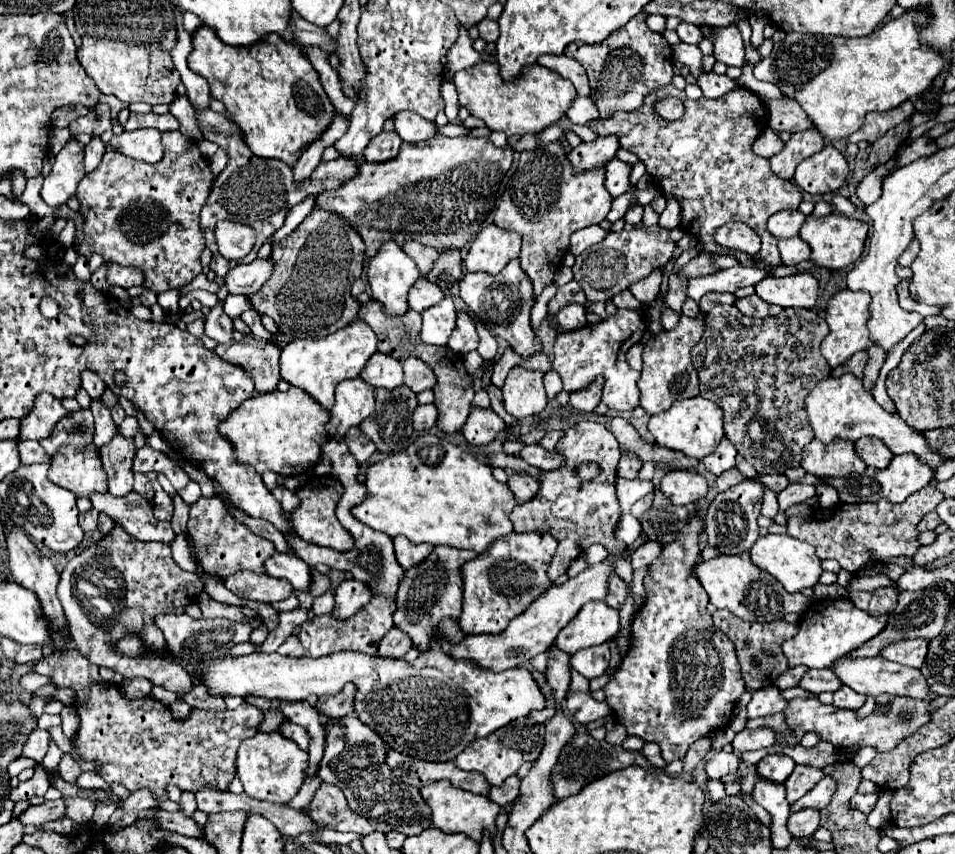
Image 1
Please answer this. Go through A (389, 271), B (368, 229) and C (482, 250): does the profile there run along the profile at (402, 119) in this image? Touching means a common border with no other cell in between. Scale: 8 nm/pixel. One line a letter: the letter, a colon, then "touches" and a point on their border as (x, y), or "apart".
A: apart
B: touches (422, 141)
C: apart

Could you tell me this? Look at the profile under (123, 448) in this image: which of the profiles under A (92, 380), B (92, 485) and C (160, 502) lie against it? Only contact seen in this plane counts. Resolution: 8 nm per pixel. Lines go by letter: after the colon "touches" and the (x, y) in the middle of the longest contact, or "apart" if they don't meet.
A: apart
B: touches (103, 469)
C: apart

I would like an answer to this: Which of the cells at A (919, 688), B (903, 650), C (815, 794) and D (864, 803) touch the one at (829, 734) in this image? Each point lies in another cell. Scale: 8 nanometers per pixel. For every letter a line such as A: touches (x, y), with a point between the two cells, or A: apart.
A: touches (911, 697)
B: apart
C: apart
D: apart

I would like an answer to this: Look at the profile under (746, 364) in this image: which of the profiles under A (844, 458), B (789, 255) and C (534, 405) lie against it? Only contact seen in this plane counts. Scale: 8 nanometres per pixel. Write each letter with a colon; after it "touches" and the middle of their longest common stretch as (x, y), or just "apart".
A: touches (802, 450)
B: apart
C: apart

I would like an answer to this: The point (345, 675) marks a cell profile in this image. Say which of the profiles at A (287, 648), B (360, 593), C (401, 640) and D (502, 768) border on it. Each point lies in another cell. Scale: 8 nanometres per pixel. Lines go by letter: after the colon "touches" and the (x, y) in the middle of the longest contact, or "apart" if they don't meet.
A: touches (290, 655)
B: apart
C: touches (389, 657)
D: touches (490, 733)

